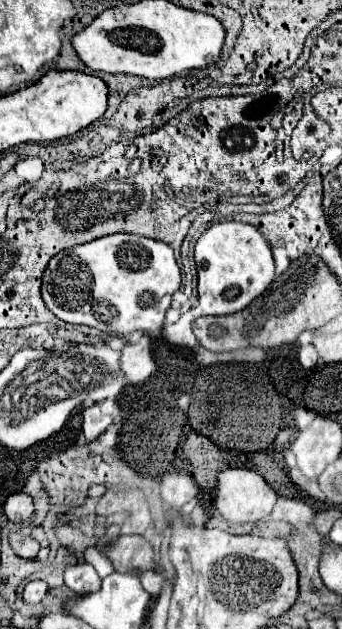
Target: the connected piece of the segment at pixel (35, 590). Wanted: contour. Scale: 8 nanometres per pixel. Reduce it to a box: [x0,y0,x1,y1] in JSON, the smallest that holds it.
[22,581,48,603]

